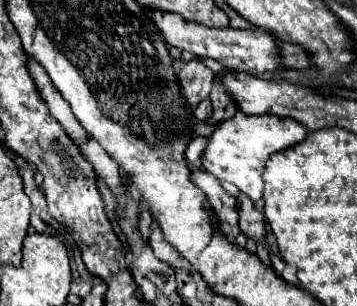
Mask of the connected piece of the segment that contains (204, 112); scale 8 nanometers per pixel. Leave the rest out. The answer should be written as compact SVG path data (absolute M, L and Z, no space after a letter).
M204 99L196 109L194 109L194 117L200 123L206 123L212 117L212 107L210 107L210 99Z

